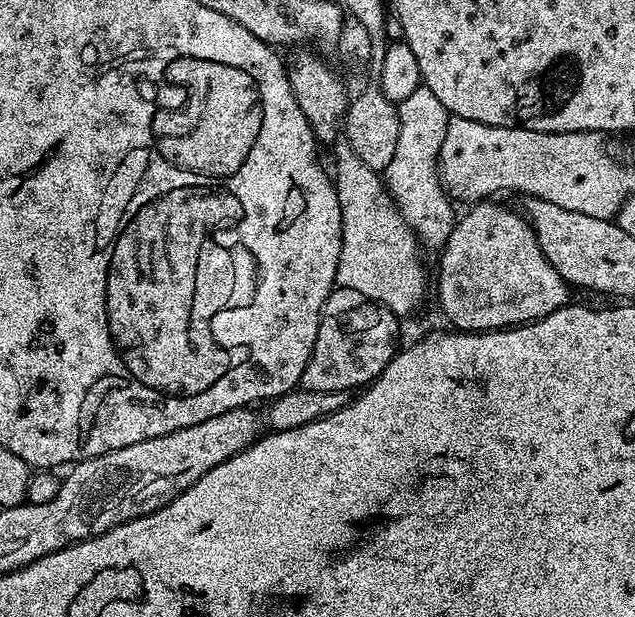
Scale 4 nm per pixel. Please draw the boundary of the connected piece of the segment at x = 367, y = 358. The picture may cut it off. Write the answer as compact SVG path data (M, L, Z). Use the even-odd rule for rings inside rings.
M352 288L331 290L318 321L316 344L302 373L301 389L351 392L369 386L394 358L399 345L398 326L400 319L378 302L368 300L368 296L352 292Z

